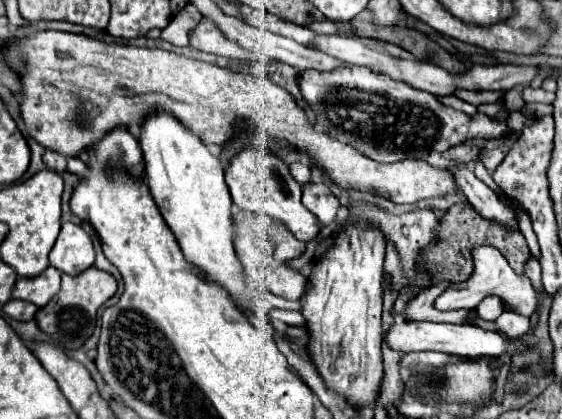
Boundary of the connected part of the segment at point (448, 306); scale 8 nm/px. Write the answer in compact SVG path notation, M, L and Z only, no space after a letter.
M474 246L472 248L472 260L474 260L474 272L472 276L462 284L454 284L448 290L444 290L436 300L434 308L438 310L458 310L458 308L476 308L488 294L496 294L502 300L510 302L514 306L514 312L520 312L524 316L532 316L536 308L536 294L534 288L528 280L526 274L516 274L510 266L508 260L504 260L496 248L492 246Z

